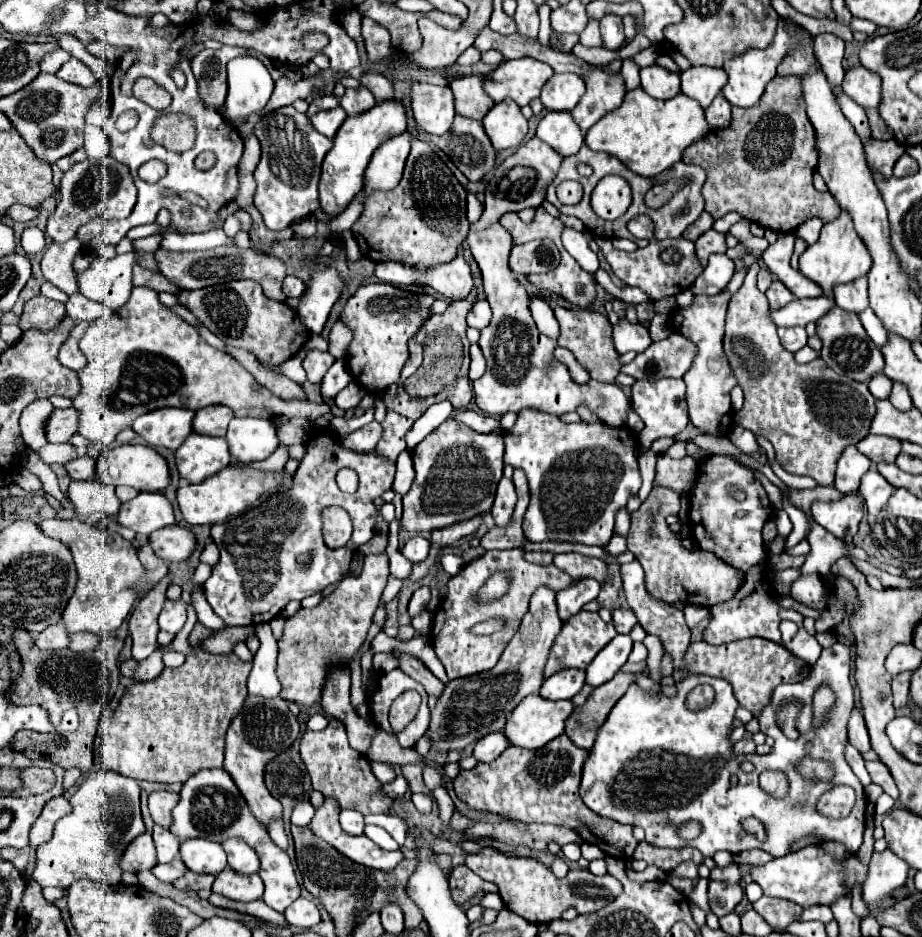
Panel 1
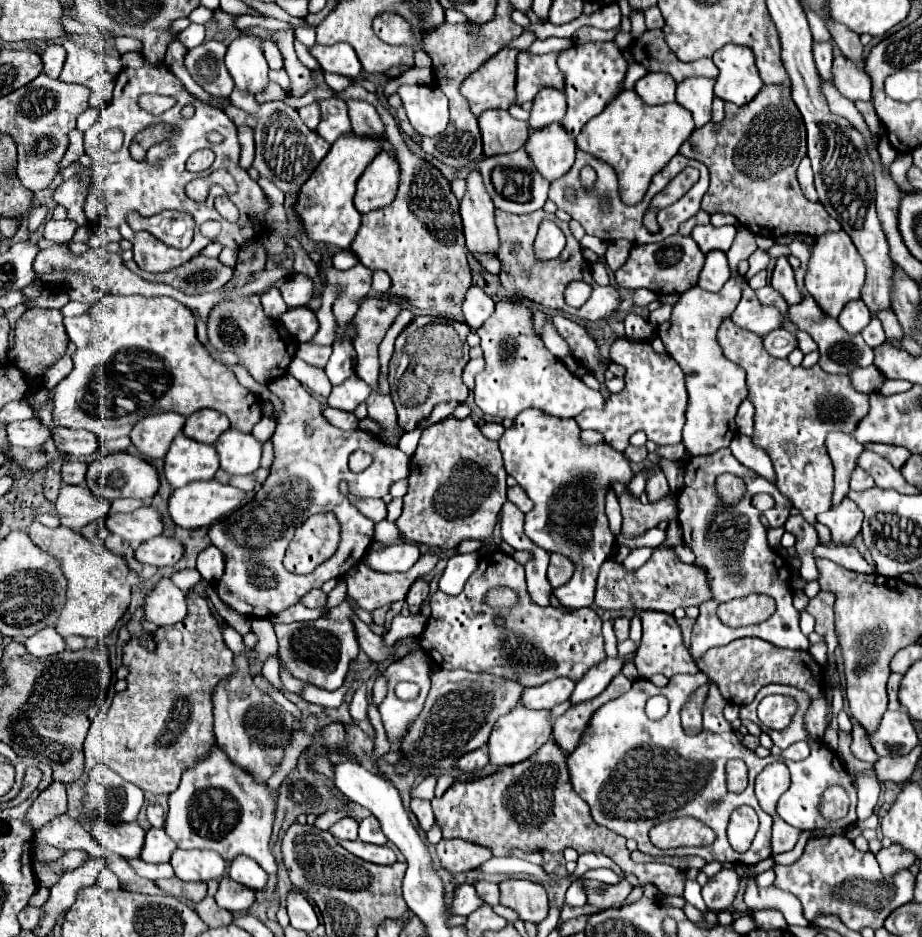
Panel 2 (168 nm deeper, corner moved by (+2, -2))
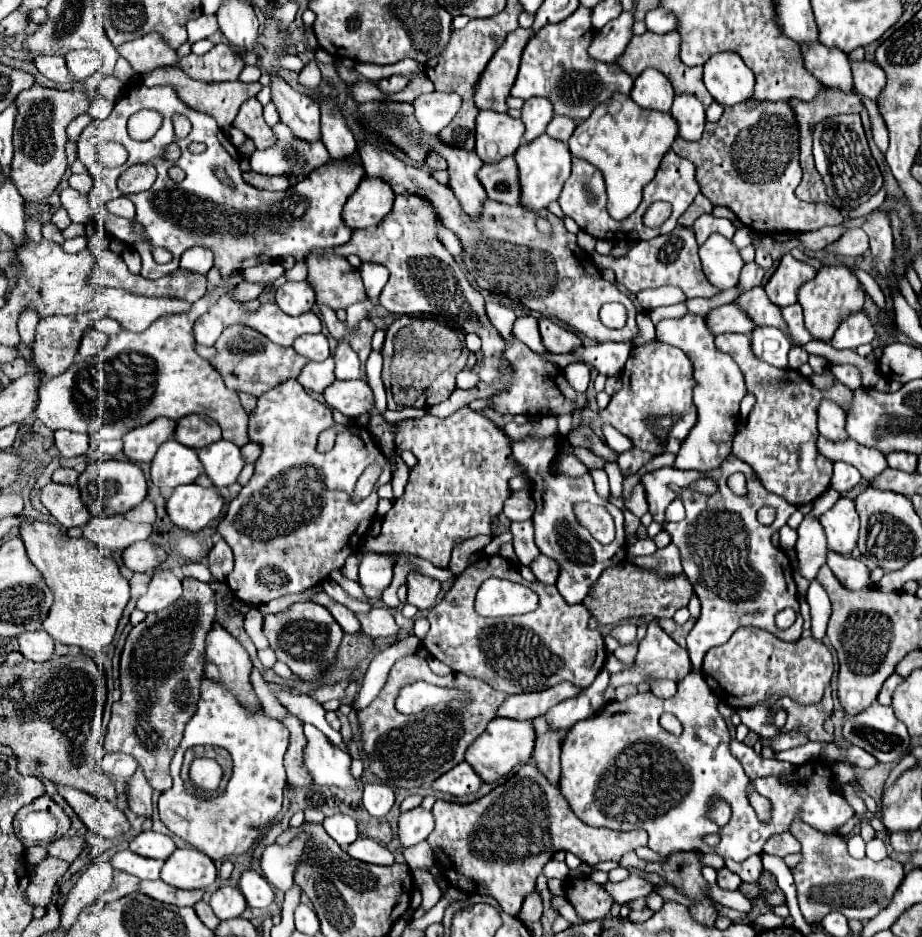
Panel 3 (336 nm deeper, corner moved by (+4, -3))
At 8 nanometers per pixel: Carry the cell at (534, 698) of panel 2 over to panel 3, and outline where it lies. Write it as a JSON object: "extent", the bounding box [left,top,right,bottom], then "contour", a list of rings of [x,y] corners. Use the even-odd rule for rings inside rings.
{"extent":[498,683,580,719],"contour":[[[558,683],[556,687],[536,691],[536,693],[520,693],[520,695],[510,695],[504,705],[500,705],[498,715],[500,717],[510,717],[510,719],[534,719],[538,715],[544,715],[550,707],[558,705],[560,701],[574,697],[580,693],[576,685],[572,683]]]}

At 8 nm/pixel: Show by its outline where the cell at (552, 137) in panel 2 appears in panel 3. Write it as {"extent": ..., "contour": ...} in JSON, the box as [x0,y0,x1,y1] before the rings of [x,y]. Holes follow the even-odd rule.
{"extent":[514,133,572,211],"contour":[[[544,133],[538,139],[518,147],[514,157],[516,157],[518,169],[520,169],[520,185],[522,185],[522,193],[524,193],[524,207],[538,211],[538,209],[548,207],[550,201],[558,199],[564,181],[570,177],[572,153],[570,153],[566,143]]]}

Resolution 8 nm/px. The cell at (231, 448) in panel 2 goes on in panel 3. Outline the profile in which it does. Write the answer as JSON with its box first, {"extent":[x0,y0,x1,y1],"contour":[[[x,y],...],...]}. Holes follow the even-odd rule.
{"extent":[198,439,246,487],"contour":[[[224,439],[200,449],[198,457],[216,487],[232,485],[246,463],[240,447]]]}

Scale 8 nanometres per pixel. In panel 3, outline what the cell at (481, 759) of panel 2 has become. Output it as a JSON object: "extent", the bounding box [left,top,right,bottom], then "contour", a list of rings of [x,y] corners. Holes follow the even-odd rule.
{"extent":[432,761,482,797],"contour":[[[462,761],[460,765],[456,765],[448,773],[444,773],[444,777],[438,777],[432,783],[432,789],[442,791],[442,793],[452,793],[452,795],[460,797],[460,795],[470,795],[470,793],[478,791],[480,783],[482,783],[482,779],[472,769],[472,765]]]}

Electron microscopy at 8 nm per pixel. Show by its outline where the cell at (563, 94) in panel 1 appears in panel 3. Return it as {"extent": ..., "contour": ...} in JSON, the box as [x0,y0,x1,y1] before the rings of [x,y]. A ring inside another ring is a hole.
{"extent":[522,97,554,141],"contour":[[[532,97],[524,103],[522,107],[522,121],[526,125],[526,133],[524,139],[532,141],[536,137],[540,137],[548,123],[552,121],[554,111],[552,111],[552,103],[546,97]]]}

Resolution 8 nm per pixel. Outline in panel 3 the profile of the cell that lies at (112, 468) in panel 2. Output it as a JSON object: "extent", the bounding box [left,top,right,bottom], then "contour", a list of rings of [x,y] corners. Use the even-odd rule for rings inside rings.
{"extent":[78,459,148,513],"contour":[[[108,459],[108,461],[98,461],[98,463],[86,465],[84,473],[78,479],[78,487],[80,487],[80,495],[82,495],[82,501],[86,503],[86,507],[90,511],[102,509],[104,513],[112,513],[112,511],[124,513],[124,511],[132,509],[134,505],[138,505],[140,501],[144,501],[146,491],[148,491],[142,469],[132,461],[118,461],[118,459]]]}

